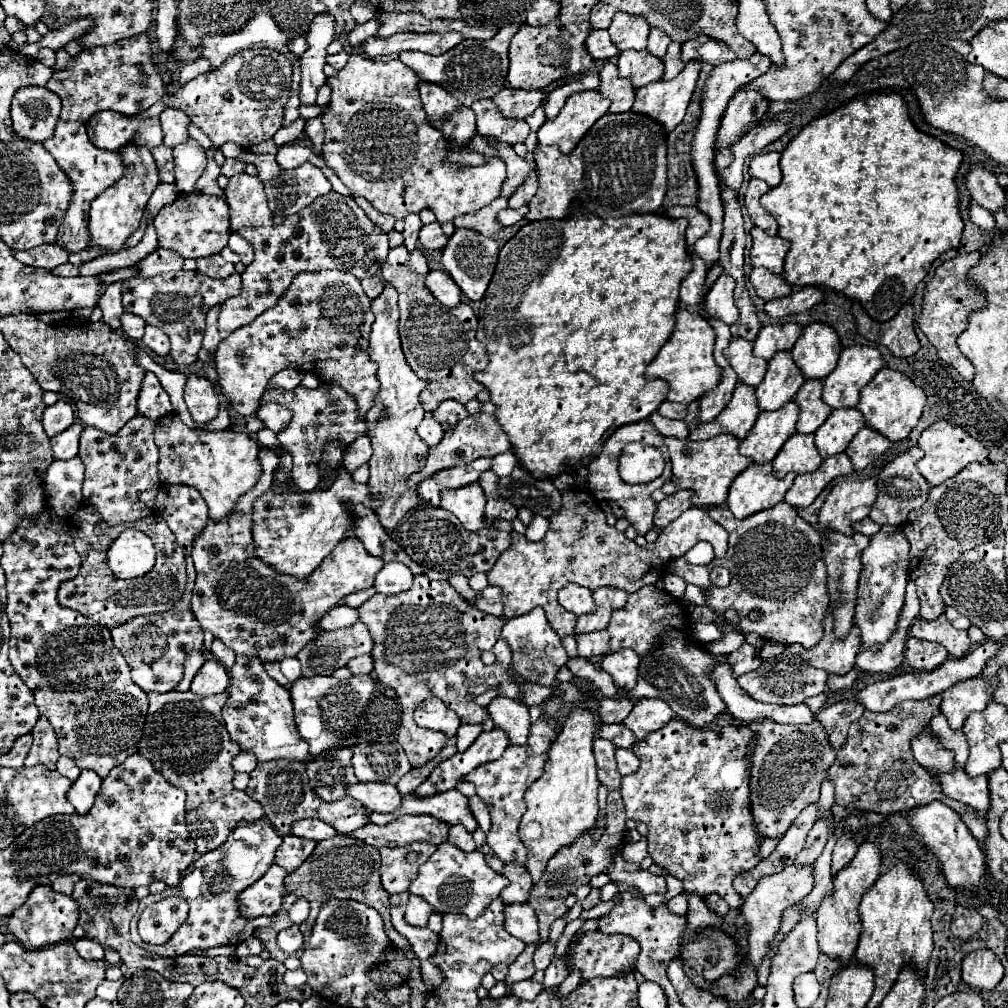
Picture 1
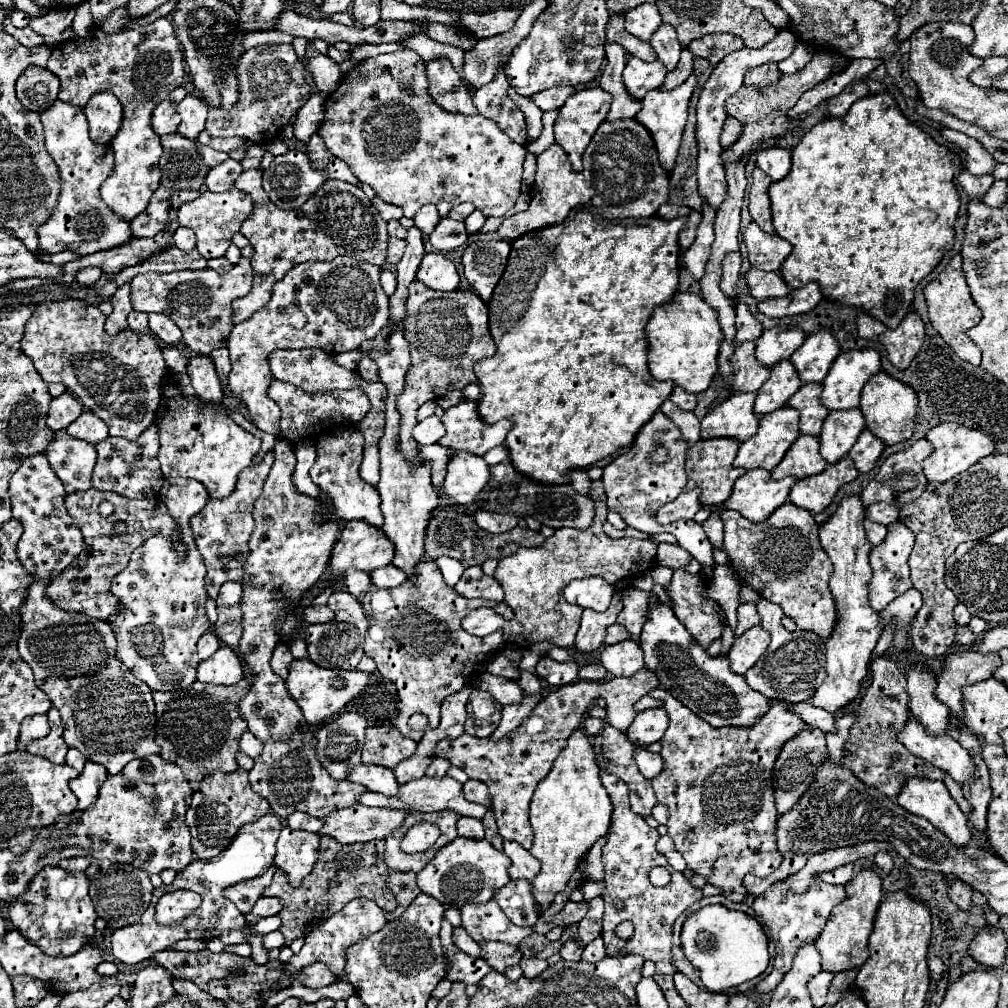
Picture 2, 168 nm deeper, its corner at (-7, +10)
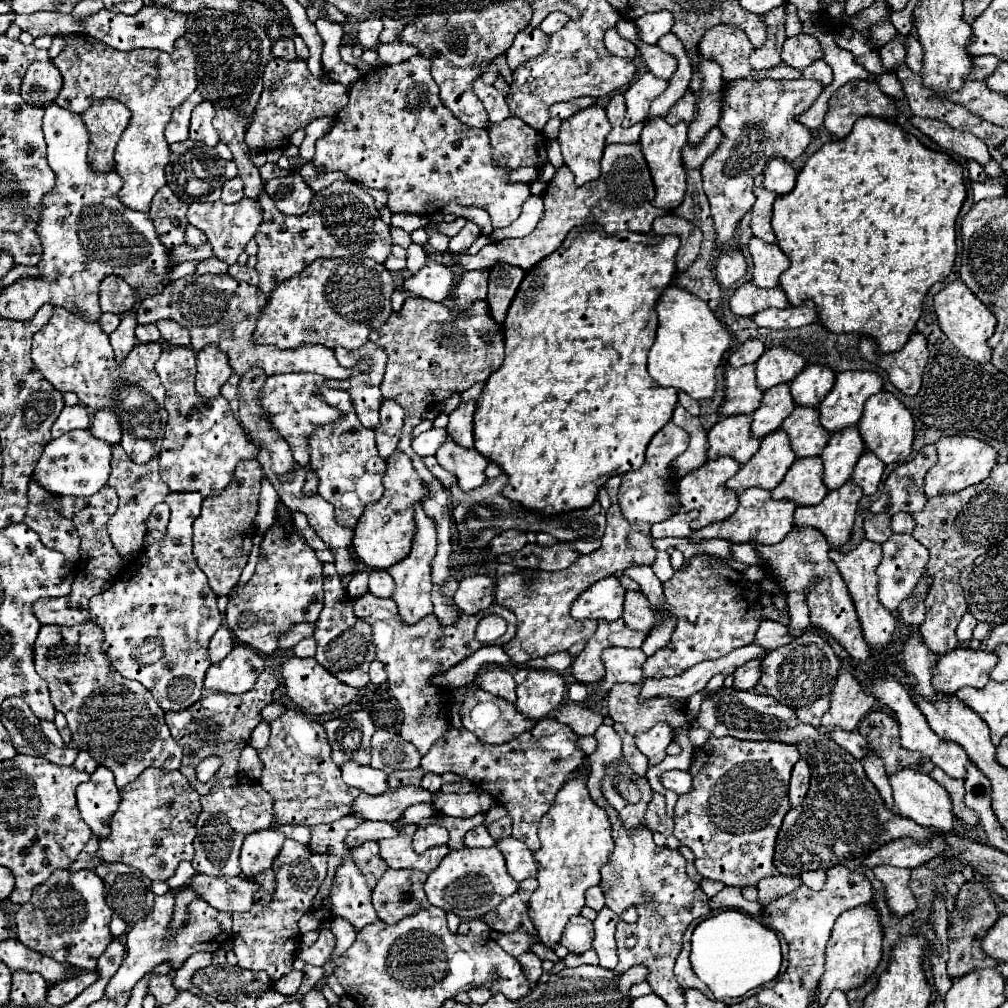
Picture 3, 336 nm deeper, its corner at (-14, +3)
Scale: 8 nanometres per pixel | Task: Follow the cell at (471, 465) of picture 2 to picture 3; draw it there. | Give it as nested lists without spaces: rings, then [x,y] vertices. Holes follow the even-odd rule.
[[[448,439],[442,449],[438,449],[436,459],[446,471],[456,475],[458,487],[466,493],[478,489],[488,479],[484,473],[488,467],[488,459],[476,449],[464,449],[456,445],[452,439]]]

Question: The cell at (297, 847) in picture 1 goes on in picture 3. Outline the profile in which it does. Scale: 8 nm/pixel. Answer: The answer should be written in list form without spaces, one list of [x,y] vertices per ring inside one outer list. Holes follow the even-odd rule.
[[[286,839],[282,851],[274,859],[272,869],[276,871],[276,893],[268,905],[254,905],[246,913],[232,913],[232,941],[238,965],[242,969],[262,969],[272,981],[280,979],[292,969],[294,951],[298,949],[300,935],[298,921],[310,909],[312,899],[326,877],[326,855],[310,853],[308,845]]]

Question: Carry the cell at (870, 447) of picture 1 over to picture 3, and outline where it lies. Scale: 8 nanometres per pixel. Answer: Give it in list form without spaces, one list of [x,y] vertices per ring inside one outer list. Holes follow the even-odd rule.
[[[864,451],[856,463],[856,469],[852,473],[852,481],[862,487],[864,495],[874,495],[880,485],[884,467],[886,465],[872,451]]]

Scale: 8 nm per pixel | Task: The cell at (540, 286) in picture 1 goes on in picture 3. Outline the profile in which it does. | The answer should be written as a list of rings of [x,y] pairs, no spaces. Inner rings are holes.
[[[578,231],[574,233],[574,237],[566,239],[560,245],[560,249],[538,261],[534,269],[526,271],[518,287],[518,293],[514,295],[508,307],[506,321],[502,323],[504,345],[506,345],[504,363],[484,383],[482,395],[476,401],[476,415],[474,415],[474,447],[484,457],[496,461],[502,467],[502,471],[510,477],[508,485],[502,489],[502,493],[508,499],[524,505],[526,509],[536,509],[546,515],[562,513],[568,509],[582,509],[592,505],[598,489],[606,483],[608,477],[622,475],[632,469],[640,469],[650,439],[670,421],[678,401],[678,393],[674,389],[656,387],[656,383],[648,377],[646,371],[646,355],[656,337],[656,303],[662,291],[666,291],[672,285],[672,279],[676,275],[678,247],[680,247],[680,239],[676,235],[654,235],[654,233],[634,233],[634,231],[620,231],[614,235],[606,235],[602,231]]]

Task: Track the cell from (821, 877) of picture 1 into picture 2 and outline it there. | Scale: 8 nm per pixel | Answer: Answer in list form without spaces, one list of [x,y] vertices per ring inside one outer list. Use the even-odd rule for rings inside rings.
[[[816,880],[809,886],[809,890],[803,896],[781,896],[781,886],[775,884],[771,886],[765,894],[757,896],[753,902],[753,910],[759,918],[759,922],[763,922],[767,926],[769,938],[775,944],[775,960],[773,960],[773,970],[769,976],[763,978],[763,982],[759,982],[755,986],[755,992],[759,992],[759,996],[773,992],[779,982],[783,980],[783,976],[791,970],[793,964],[793,956],[797,954],[797,950],[807,944],[807,942],[815,942],[831,914],[831,910],[843,902],[847,898],[845,886],[833,886],[833,884],[825,884],[823,881]]]

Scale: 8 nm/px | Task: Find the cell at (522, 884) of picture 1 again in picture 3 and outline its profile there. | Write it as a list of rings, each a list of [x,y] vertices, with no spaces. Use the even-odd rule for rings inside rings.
[[[508,837],[508,839],[502,839],[502,843],[498,843],[496,847],[504,853],[508,873],[518,883],[528,879],[528,877],[538,875],[538,863],[534,861],[532,851],[522,841],[518,841],[514,837]]]

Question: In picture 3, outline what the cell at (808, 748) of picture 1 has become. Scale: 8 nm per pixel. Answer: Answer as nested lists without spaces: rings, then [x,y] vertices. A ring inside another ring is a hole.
[[[798,759],[790,777],[790,807],[798,807],[802,803],[802,799],[808,793],[808,785],[810,785],[810,767],[806,765],[806,761]]]

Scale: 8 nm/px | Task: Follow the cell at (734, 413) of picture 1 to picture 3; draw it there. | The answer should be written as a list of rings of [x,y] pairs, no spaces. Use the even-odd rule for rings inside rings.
[[[732,415],[732,417],[724,417],[722,421],[718,421],[708,433],[708,459],[718,459],[722,455],[730,455],[740,465],[744,465],[760,447],[760,439],[752,437],[750,425],[752,425],[752,415]]]

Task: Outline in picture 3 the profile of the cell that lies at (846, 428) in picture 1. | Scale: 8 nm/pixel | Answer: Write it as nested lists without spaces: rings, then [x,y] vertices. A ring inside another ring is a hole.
[[[856,425],[848,429],[840,429],[838,433],[830,435],[828,445],[824,447],[820,459],[824,463],[824,481],[828,489],[838,489],[844,485],[860,455],[864,453],[864,439]]]

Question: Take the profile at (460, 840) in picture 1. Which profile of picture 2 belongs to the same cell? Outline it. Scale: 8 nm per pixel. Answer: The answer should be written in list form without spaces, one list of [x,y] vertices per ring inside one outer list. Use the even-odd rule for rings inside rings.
[[[463,816],[457,822],[457,830],[459,830],[459,836],[463,836],[463,838],[475,838],[475,840],[481,840],[483,834],[485,834],[481,820],[467,818],[467,816]]]

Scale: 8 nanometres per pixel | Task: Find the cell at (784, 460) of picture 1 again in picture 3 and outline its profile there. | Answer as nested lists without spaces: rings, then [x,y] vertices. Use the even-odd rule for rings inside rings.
[[[820,457],[798,459],[782,479],[782,483],[772,489],[774,499],[790,499],[798,505],[816,505],[828,493],[824,483],[824,465]]]

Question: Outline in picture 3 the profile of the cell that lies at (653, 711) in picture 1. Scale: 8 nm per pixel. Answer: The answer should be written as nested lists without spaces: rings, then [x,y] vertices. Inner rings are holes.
[[[658,723],[652,729],[638,733],[634,739],[636,747],[648,757],[648,763],[656,765],[666,757],[666,747],[672,741],[672,729],[666,723]]]

